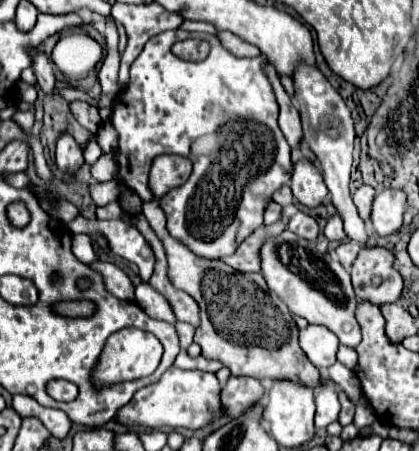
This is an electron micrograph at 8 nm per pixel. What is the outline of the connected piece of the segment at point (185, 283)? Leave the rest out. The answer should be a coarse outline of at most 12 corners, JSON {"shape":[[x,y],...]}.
{"shape":[[157,156],[143,214],[171,284],[199,304],[195,342],[233,376],[325,378],[261,274],[201,258],[169,236],[159,198],[189,158]]}

